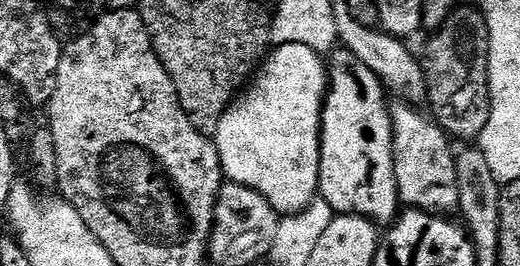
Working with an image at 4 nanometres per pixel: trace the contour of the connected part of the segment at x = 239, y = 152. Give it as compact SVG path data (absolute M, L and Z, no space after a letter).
M305 44L275 46L263 59L246 89L227 107L213 132L226 181L261 192L280 215L304 210L317 197L319 189L319 130L323 127L327 83L324 55L313 48L305 48Z

